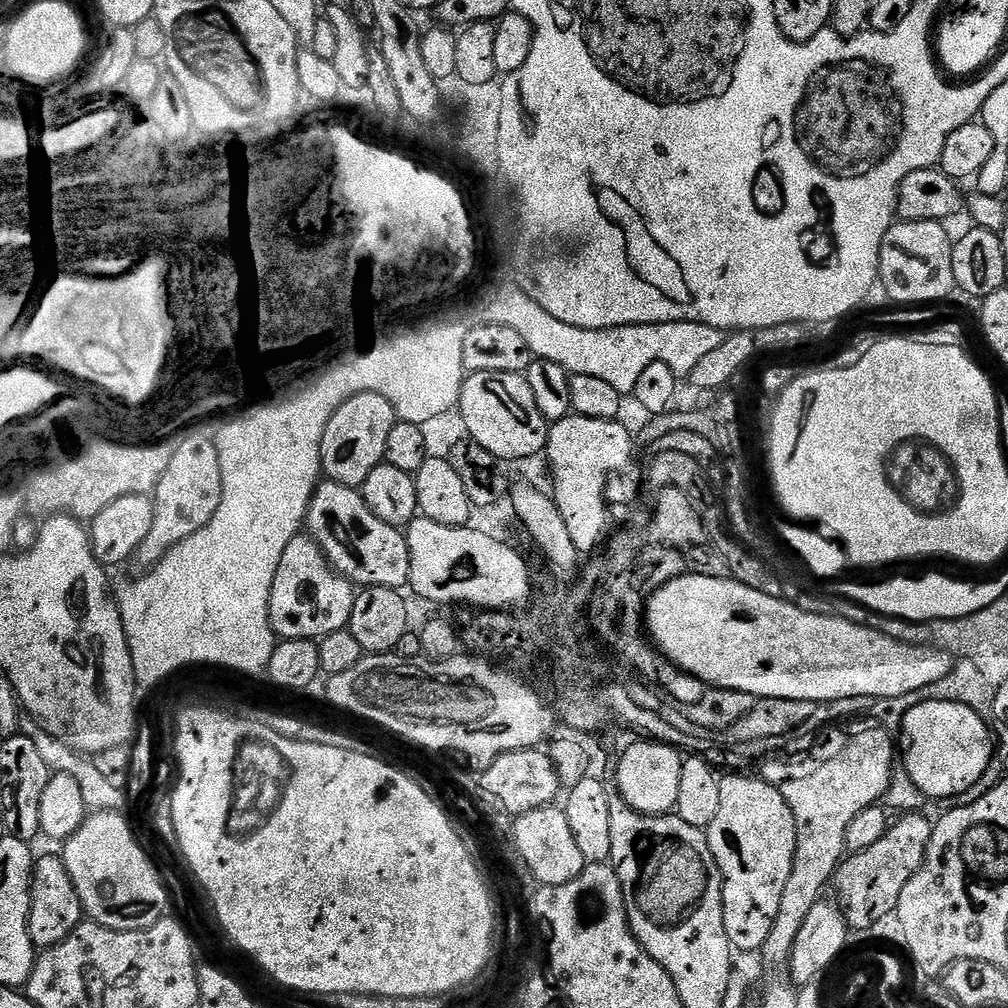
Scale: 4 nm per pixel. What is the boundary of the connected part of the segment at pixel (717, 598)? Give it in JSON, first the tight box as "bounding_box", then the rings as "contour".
{"bounding_box":[646,574,953,702],"contour":[[[683,574],[661,585],[659,589],[652,593],[646,604],[646,632],[648,630],[649,634],[652,635],[653,642],[657,644],[655,647],[681,671],[696,676],[699,681],[712,688],[714,686],[718,688],[717,690],[738,692],[745,697],[752,696],[751,698],[765,696],[766,698],[798,698],[799,700],[814,700],[817,702],[858,698],[859,696],[873,696],[880,700],[894,699],[898,698],[899,695],[908,694],[912,690],[919,690],[922,686],[928,686],[930,683],[944,678],[952,670],[953,653],[946,652],[942,648],[930,648],[922,644],[907,644],[882,634],[878,628],[873,626],[868,628],[845,620],[843,615],[823,616],[820,612],[823,611],[809,610],[808,608],[799,609],[797,605],[791,604],[787,598],[771,597],[768,593],[750,590],[750,586],[740,584],[737,580],[731,578],[724,579],[703,574],[697,574],[697,576]]]}

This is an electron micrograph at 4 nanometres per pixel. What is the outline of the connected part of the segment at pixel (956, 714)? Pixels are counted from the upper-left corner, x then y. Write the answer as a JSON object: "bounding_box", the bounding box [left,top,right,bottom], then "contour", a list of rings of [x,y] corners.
{"bounding_box":[902,702,993,802],"contour":[[[923,702],[905,714],[902,727],[905,744],[902,764],[929,801],[941,802],[962,794],[993,767],[990,724],[968,706],[958,702]]]}

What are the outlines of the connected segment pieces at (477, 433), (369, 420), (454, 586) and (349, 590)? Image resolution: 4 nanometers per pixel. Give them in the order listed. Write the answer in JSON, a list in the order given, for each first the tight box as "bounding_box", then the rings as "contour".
[{"bounding_box":[458,372,550,462],"contour":[[[473,372],[461,383],[458,409],[466,422],[467,439],[482,446],[483,450],[500,462],[523,462],[547,449],[550,422],[544,417],[542,410],[538,410],[538,402],[534,402],[534,390],[530,390],[527,375],[519,372]]]},{"bounding_box":[320,392,398,489],"contour":[[[363,392],[350,399],[330,418],[326,434],[322,434],[320,466],[323,475],[335,484],[359,489],[370,478],[370,470],[385,463],[390,432],[398,423],[396,411],[382,394]]]},{"bounding_box":[406,518,534,610],"contour":[[[417,518],[412,521],[411,524],[408,525],[406,529],[406,535],[408,538],[408,549],[410,550],[410,578],[408,579],[408,584],[410,588],[413,588],[414,591],[417,592],[418,595],[421,596],[424,600],[429,600],[432,604],[469,604],[472,607],[472,610],[516,610],[516,608],[521,604],[521,606],[527,605],[529,603],[530,597],[532,596],[534,589],[532,586],[532,576],[530,575],[530,569],[528,570],[528,564],[526,561],[523,560],[522,557],[519,556],[518,553],[515,552],[514,549],[511,548],[511,543],[504,543],[502,541],[498,541],[496,538],[490,538],[489,535],[480,534],[476,530],[472,530],[468,527],[460,527],[455,528],[454,526],[446,526],[446,525],[439,525],[438,522],[430,521],[425,518]]]},{"bounding_box":[270,534,357,640],"contour":[[[307,534],[293,538],[278,562],[270,594],[270,622],[280,640],[315,640],[342,632],[354,610],[357,589],[324,556],[324,551]]]}]

